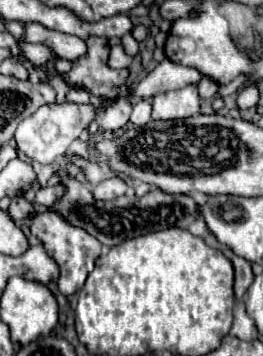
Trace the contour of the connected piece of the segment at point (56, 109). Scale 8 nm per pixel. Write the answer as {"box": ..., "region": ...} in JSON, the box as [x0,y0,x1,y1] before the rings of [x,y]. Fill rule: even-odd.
{"box":[16,104,96,164],"region":[[[46,104],[42,108],[38,108],[38,112],[34,112],[28,120],[20,122],[20,126],[16,128],[16,144],[18,150],[22,154],[26,154],[30,160],[40,162],[40,164],[50,164],[54,162],[58,156],[64,156],[68,146],[82,134],[84,128],[88,128],[88,124],[96,118],[96,110],[88,104]]]}

